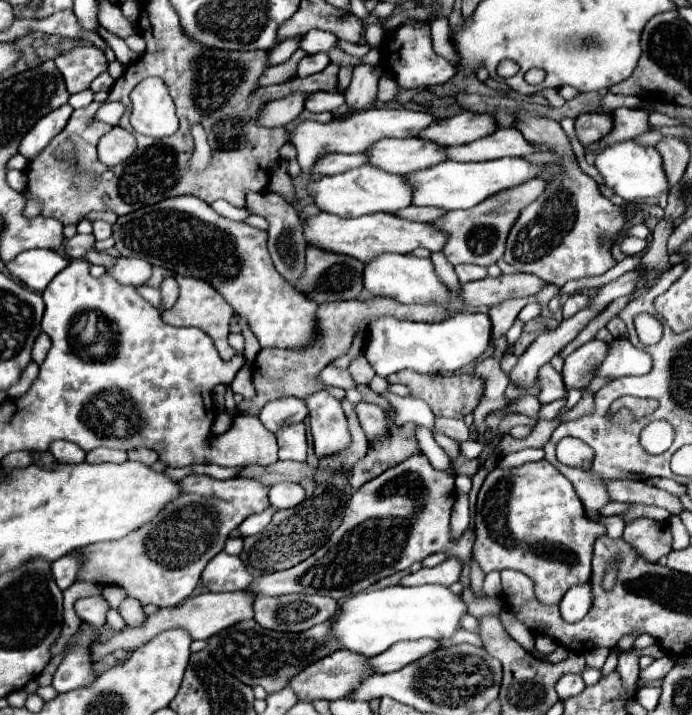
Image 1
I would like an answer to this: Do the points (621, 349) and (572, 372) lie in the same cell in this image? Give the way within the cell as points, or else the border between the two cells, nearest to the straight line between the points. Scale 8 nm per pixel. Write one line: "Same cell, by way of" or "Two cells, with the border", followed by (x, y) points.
Two cells, with the border (597, 378), (595, 375), (597, 371), (597, 366), (601, 364), (601, 362), (606, 358), (606, 353), (609, 353), (610, 343)

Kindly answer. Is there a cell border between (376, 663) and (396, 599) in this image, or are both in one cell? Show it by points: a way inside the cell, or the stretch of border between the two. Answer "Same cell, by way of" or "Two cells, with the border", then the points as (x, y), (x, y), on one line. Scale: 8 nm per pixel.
Two cells, with the border (369, 658), (385, 652), (393, 644), (401, 643), (402, 641), (420, 640), (427, 637), (441, 642)

